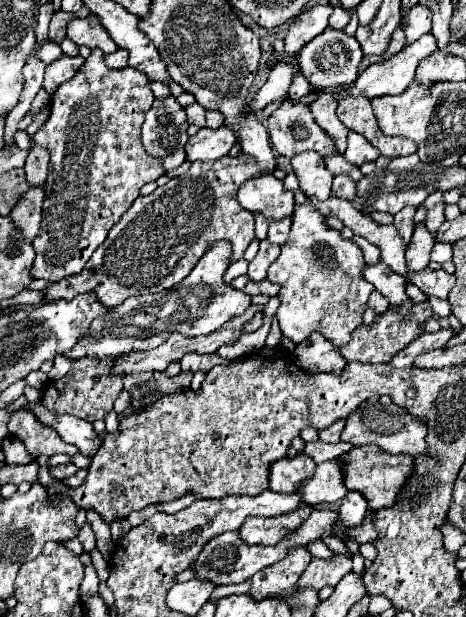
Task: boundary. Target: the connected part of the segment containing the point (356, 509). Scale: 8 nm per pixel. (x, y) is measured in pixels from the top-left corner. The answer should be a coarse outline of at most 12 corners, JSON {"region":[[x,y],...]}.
{"region":[[347,492],[339,506],[339,520],[333,526],[337,538],[351,554],[359,544],[345,532],[363,522],[367,500],[359,492]]}

